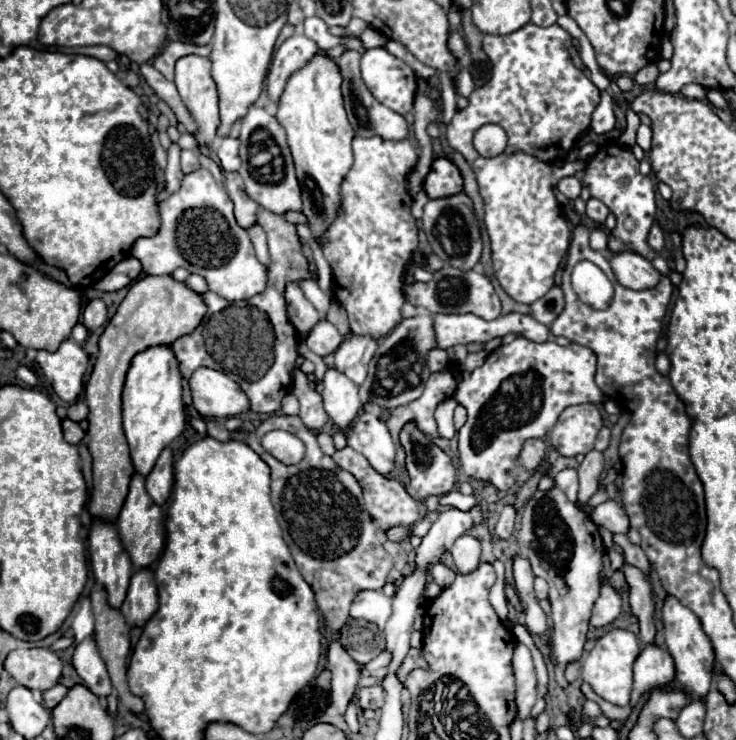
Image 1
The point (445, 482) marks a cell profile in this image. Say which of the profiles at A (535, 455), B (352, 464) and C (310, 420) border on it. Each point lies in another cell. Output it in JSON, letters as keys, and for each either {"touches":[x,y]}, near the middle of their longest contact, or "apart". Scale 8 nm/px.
{"A":"apart","B":{"touches":[413,497]},"C":"apart"}

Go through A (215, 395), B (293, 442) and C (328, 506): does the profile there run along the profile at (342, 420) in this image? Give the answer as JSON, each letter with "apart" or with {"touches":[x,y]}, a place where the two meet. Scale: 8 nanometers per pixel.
{"A":"apart","B":"apart","C":"apart"}

